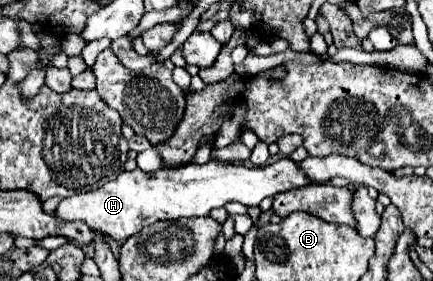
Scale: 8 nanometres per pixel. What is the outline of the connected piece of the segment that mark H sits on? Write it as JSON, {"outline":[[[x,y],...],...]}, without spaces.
{"outline":[[[278,159],[276,163],[264,167],[244,167],[232,163],[214,163],[204,165],[182,165],[176,169],[160,169],[156,173],[144,173],[140,169],[124,171],[118,179],[108,181],[96,191],[78,193],[62,203],[56,209],[56,215],[64,221],[86,221],[94,231],[100,229],[112,239],[126,241],[128,237],[140,233],[144,227],[160,219],[180,219],[180,217],[204,217],[212,209],[222,207],[228,201],[238,201],[242,205],[258,205],[264,197],[278,195],[296,187],[304,187],[310,181],[300,173],[298,165],[290,159]]]}

